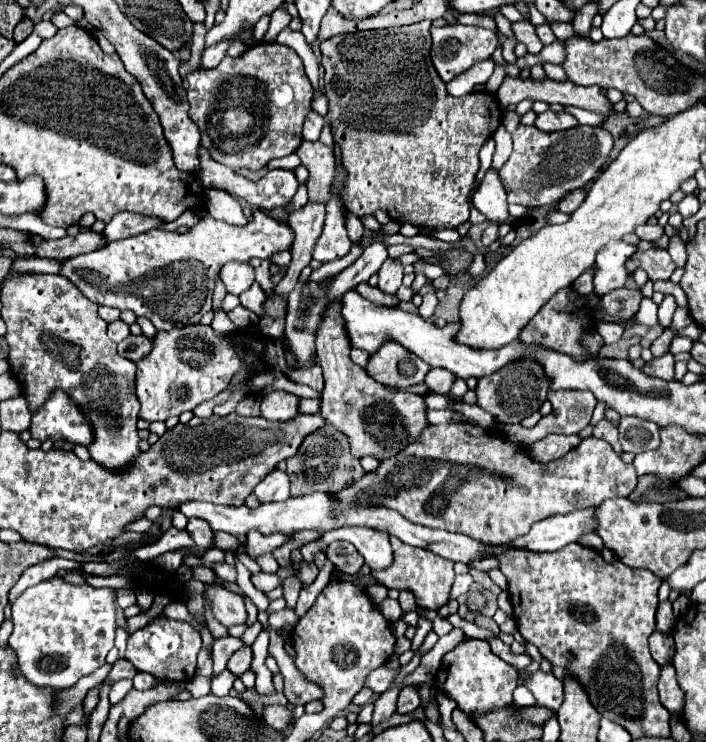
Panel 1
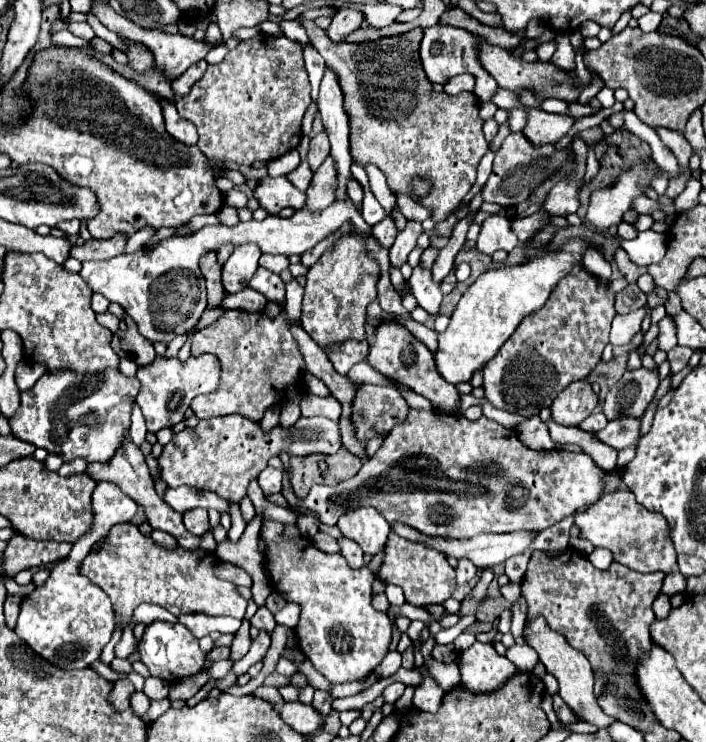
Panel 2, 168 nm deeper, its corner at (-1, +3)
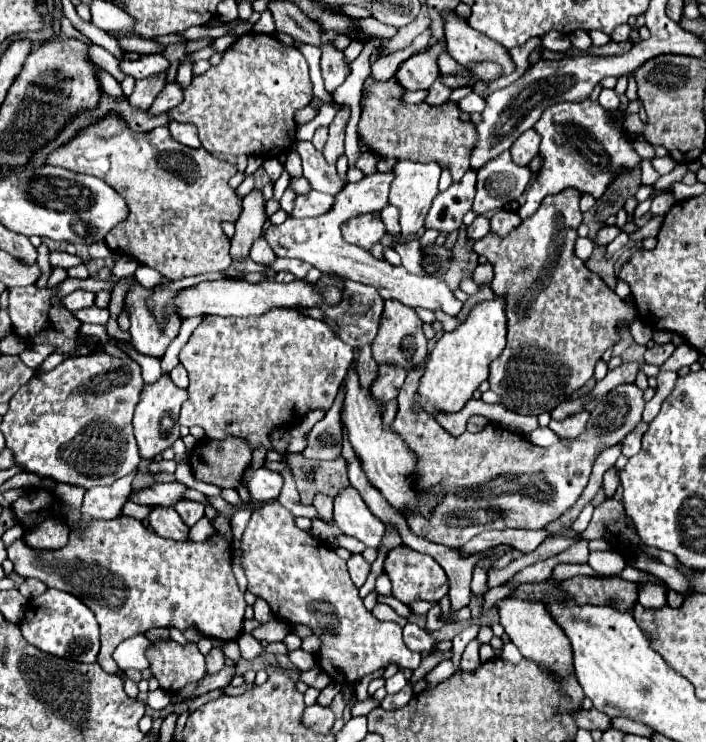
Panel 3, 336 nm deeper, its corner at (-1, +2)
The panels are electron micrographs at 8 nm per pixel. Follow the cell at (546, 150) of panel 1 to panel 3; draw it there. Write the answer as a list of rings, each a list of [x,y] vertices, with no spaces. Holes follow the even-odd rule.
[[[505,150],[499,158],[493,158],[487,166],[483,166],[483,170],[479,170],[473,210],[477,214],[485,214],[519,200],[531,176],[531,168],[515,164],[511,152]]]

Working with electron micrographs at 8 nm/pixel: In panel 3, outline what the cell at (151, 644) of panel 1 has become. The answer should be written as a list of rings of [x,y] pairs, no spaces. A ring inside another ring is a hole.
[[[157,640],[147,648],[151,674],[167,692],[177,692],[189,682],[205,676],[205,656],[195,642],[177,644],[175,640]]]

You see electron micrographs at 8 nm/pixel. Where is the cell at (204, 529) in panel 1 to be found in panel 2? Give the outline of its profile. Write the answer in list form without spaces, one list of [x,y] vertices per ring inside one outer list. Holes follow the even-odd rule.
[[[189,509],[187,513],[183,513],[183,523],[193,535],[203,535],[211,529],[205,509]]]

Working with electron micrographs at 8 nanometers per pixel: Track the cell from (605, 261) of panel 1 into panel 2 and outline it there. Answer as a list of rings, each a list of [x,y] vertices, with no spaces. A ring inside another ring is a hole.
[[[649,229],[639,232],[635,239],[623,240],[622,248],[634,263],[647,266],[661,261],[667,251],[667,235]]]

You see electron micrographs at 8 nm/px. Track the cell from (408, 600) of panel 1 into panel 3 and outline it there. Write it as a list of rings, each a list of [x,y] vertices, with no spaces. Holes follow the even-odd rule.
[[[385,669],[378,670],[377,672],[374,672],[371,675],[365,676],[365,678],[362,678],[359,682],[356,683],[356,694],[357,694],[357,699],[359,701],[364,701],[371,697],[367,691],[368,685],[371,682],[371,680],[382,676],[384,671]]]

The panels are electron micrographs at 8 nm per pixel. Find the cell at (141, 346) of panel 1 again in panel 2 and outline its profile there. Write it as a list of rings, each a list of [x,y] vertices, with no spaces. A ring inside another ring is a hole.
[[[125,315],[123,321],[127,323],[127,329],[113,333],[111,347],[115,349],[115,353],[121,359],[131,359],[137,365],[149,365],[155,359],[153,343],[147,341],[143,335],[139,335],[139,331],[129,315]]]

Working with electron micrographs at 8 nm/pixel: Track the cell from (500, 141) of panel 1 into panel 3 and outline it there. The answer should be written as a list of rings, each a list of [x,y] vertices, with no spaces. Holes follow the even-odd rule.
[[[477,216],[473,223],[467,227],[467,234],[473,240],[483,238],[489,232],[489,220],[485,216]]]

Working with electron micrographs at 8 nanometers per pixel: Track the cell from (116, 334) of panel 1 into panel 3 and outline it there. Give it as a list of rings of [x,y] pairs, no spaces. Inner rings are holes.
[[[91,306],[91,308],[77,310],[77,312],[79,312],[79,320],[89,322],[89,324],[107,324],[109,322],[109,310],[107,308]]]

